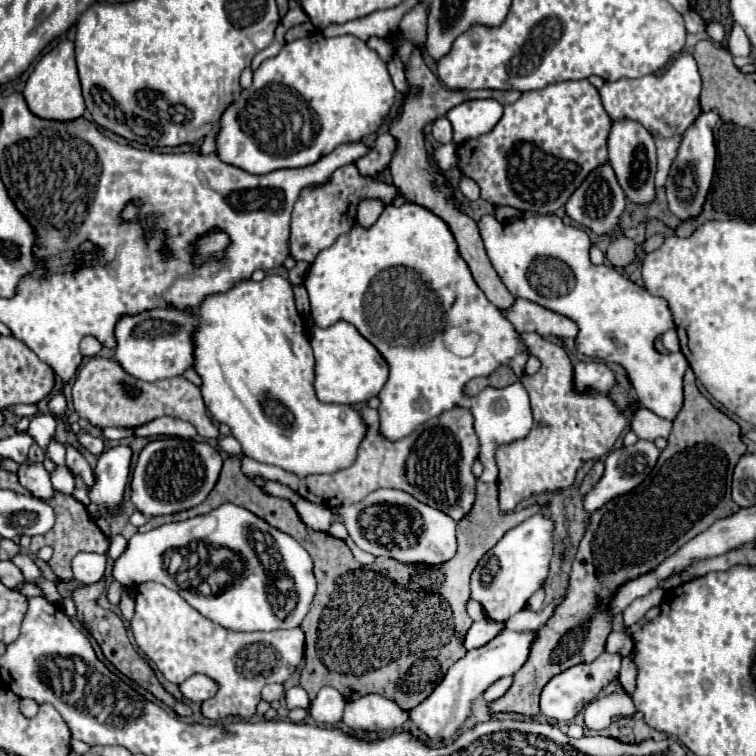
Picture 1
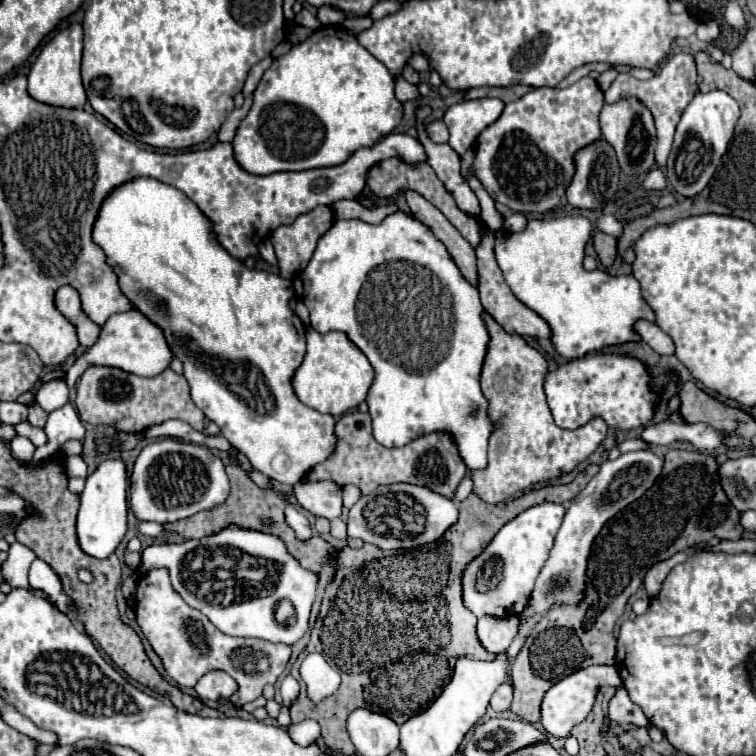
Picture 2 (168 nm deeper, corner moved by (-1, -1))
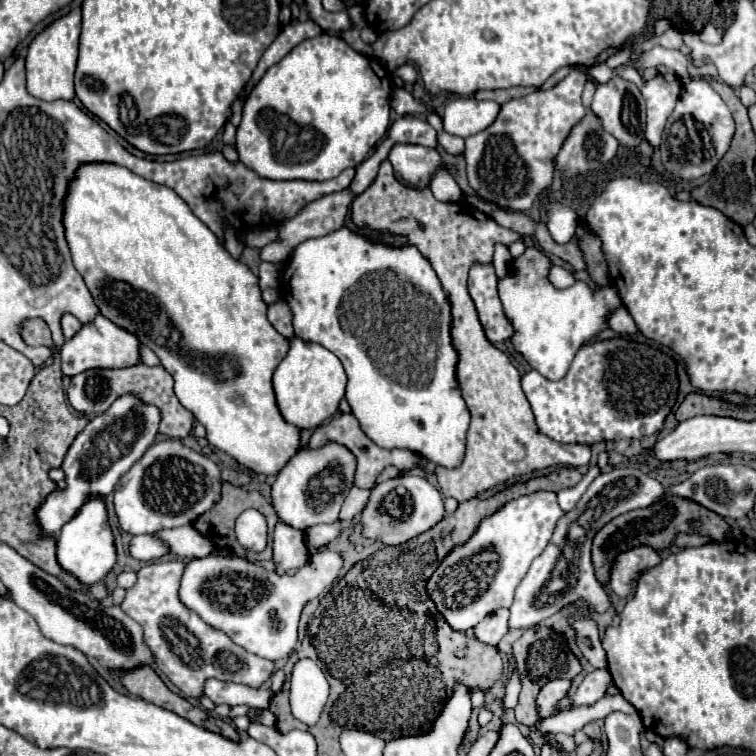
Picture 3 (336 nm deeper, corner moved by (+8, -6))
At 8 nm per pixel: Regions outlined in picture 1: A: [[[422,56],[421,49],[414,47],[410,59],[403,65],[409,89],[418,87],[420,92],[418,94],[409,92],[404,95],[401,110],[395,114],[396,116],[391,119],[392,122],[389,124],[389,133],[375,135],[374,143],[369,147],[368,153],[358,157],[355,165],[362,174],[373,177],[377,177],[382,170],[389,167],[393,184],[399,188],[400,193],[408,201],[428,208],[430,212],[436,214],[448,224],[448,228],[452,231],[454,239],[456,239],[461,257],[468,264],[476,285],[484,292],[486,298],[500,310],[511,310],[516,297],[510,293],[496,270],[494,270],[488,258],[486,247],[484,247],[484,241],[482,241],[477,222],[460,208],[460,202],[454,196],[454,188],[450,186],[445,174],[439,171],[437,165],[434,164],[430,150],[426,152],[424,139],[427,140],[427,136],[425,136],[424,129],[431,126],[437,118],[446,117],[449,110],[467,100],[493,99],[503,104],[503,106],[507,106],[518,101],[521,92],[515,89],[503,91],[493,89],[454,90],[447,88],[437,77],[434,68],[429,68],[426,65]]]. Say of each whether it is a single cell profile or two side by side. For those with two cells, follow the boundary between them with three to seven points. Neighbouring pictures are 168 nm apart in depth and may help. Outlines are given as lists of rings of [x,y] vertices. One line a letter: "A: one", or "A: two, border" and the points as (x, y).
A: two, border (389, 132), (395, 141), (389, 166)

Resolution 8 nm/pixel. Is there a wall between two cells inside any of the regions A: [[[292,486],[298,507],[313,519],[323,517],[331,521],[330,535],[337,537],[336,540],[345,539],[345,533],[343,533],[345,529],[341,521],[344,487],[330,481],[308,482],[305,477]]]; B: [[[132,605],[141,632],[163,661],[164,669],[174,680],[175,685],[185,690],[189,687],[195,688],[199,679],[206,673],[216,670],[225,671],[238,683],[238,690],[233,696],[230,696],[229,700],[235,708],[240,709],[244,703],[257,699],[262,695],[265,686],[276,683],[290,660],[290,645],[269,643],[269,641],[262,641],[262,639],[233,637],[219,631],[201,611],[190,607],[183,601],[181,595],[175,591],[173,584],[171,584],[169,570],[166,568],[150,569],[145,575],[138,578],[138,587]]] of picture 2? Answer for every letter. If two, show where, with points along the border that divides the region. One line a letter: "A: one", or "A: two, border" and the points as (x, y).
A: one
B: one

